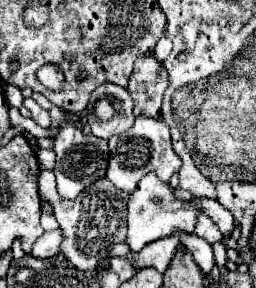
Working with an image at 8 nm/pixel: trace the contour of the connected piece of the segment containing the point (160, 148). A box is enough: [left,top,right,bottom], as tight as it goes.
[107,117,181,193]

